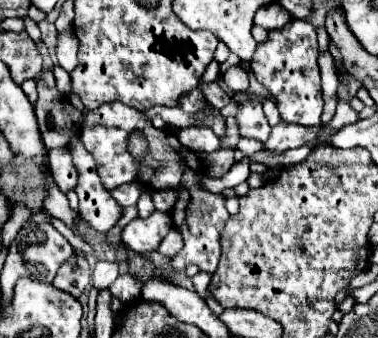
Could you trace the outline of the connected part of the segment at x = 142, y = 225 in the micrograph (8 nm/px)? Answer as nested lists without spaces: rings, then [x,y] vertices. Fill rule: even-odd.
[[[155,210],[145,220],[133,220],[123,228],[123,244],[133,248],[135,252],[153,252],[159,248],[161,240],[167,236],[167,232],[173,228],[169,224],[169,214]]]

